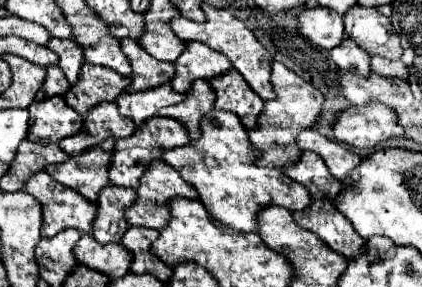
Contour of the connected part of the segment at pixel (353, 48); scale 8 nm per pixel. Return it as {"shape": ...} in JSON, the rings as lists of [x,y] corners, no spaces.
{"shape":[[[345,38],[343,44],[339,44],[339,48],[331,50],[331,58],[333,62],[343,70],[343,72],[357,72],[361,76],[367,76],[371,72],[369,66],[369,56],[367,52],[363,52],[353,40]]]}

